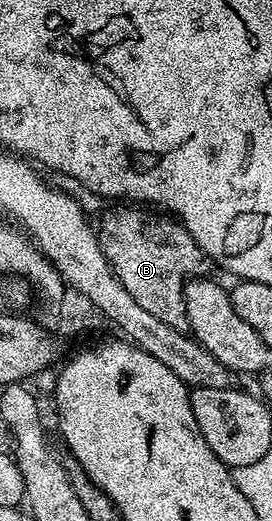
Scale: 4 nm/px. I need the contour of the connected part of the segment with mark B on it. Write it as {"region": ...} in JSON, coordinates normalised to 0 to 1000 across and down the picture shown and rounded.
{"region":[[[441,390],[430,395],[430,401],[404,403],[371,420],[368,432],[360,424],[360,453],[375,482],[434,536],[434,543],[449,543],[449,551],[463,551],[463,559],[478,559],[493,582],[507,582],[507,589],[522,589],[522,597],[551,597],[551,605],[566,605],[566,612],[581,612],[625,628],[688,633],[676,545],[754,522],[757,495],[746,482],[728,474],[728,466],[713,466],[688,436],[665,432],[643,417],[559,397],[518,397],[500,390]]]}

